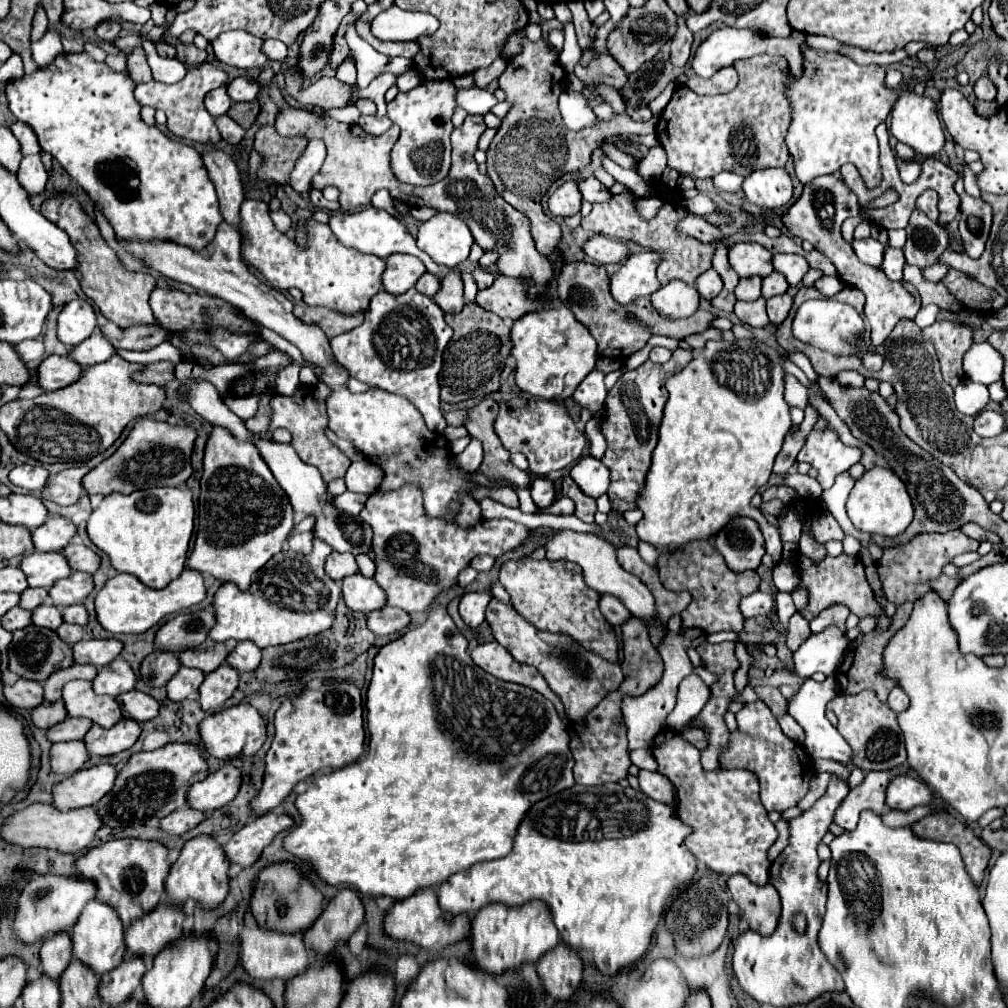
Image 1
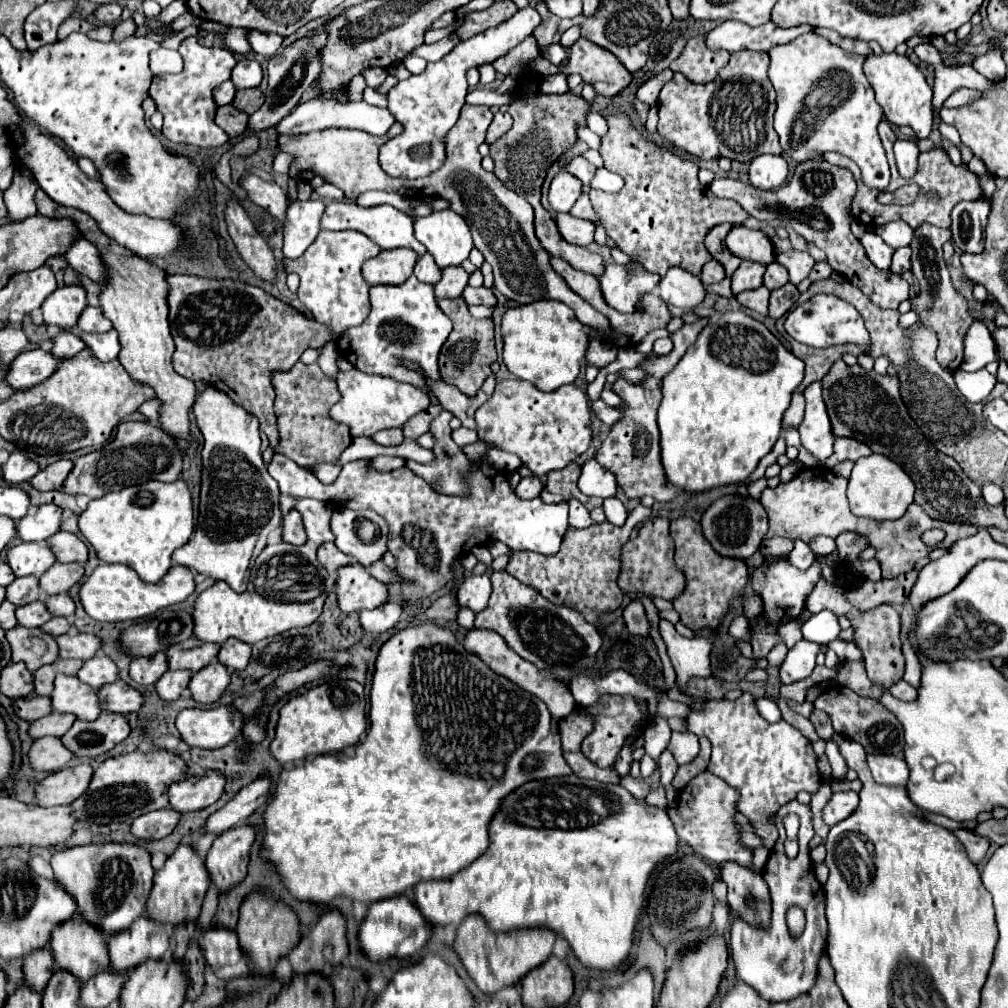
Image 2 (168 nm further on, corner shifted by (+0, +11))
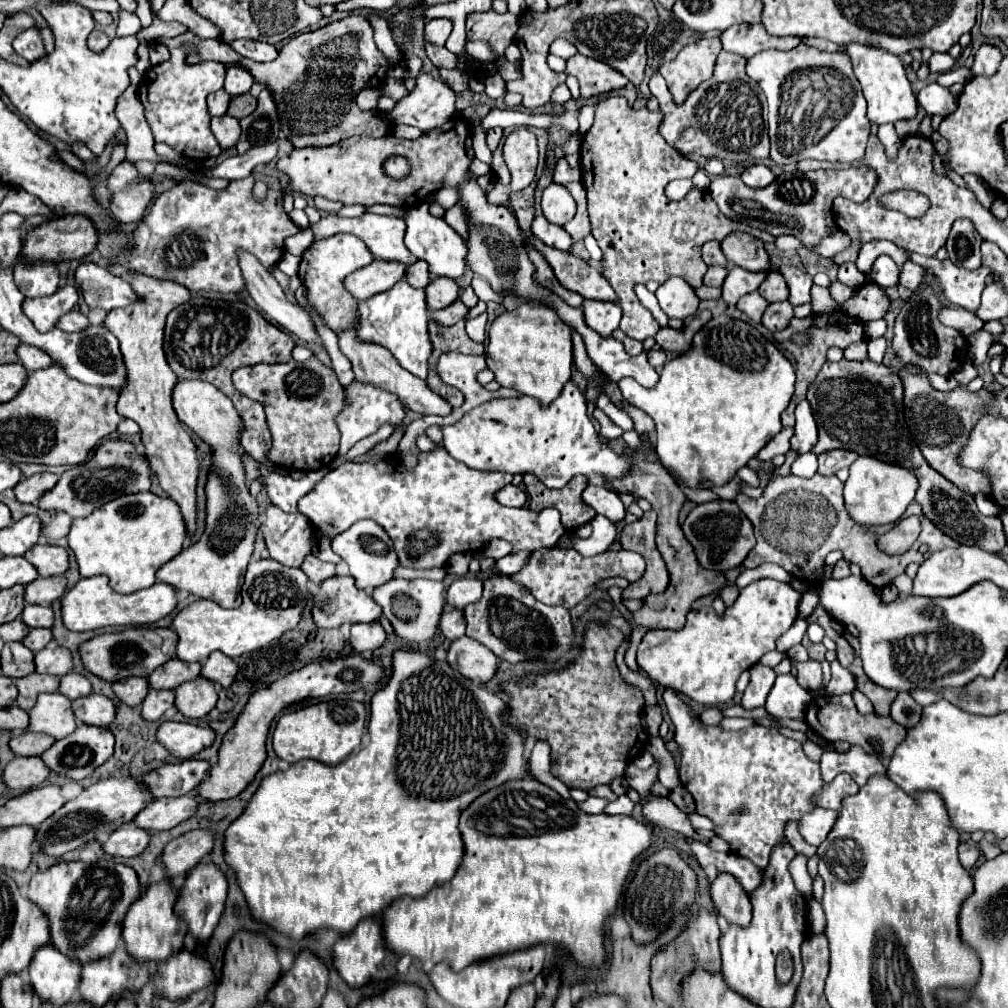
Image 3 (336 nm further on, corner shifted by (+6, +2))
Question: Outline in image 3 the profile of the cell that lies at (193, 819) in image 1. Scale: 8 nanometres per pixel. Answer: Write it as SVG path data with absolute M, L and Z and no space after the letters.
M125 825L125 827L119 827L117 833L109 835L103 841L103 851L109 855L135 857L145 851L149 839L151 839L151 833L145 833L143 829L137 829L133 825Z

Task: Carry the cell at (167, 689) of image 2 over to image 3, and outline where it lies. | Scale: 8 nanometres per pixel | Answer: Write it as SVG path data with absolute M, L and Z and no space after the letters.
M151 689L147 693L147 697L143 699L143 703L141 703L141 707L143 707L141 715L147 721L157 721L169 707L173 707L173 703L175 703L175 693L173 691L169 691L169 689L161 689L161 691Z

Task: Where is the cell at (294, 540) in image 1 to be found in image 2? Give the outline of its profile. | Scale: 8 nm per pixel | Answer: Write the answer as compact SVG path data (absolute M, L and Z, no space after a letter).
M291 510L289 514L283 516L281 528L283 528L283 540L285 540L285 542L289 542L289 544L293 544L293 546L305 544L305 538L307 538L307 536L305 536L303 520L301 520L301 516L299 516L297 510Z

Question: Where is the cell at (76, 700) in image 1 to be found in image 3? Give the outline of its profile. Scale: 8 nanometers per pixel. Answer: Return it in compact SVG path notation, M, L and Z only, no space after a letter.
M41 693L37 705L29 711L29 731L49 733L55 739L63 739L73 729L77 729L77 719L73 717L71 699L61 693Z

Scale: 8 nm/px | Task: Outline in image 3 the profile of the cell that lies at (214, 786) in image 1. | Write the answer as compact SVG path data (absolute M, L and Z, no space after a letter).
M183 795L183 797L165 797L151 801L135 819L133 825L147 829L147 831L165 831L173 829L175 825L187 821L197 813L197 797Z

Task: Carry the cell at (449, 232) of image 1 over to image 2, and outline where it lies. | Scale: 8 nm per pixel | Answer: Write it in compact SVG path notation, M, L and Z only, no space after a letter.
M451 210L431 212L429 216L415 218L415 238L419 238L439 268L459 266L473 250L467 222Z

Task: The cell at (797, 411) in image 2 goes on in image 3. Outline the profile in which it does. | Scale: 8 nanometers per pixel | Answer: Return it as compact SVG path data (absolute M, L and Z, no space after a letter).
M785 427L781 429L763 449L761 453L757 455L757 459L763 459L763 461L769 461L773 459L775 455L785 455L791 447L789 447L789 439L793 437L793 427Z

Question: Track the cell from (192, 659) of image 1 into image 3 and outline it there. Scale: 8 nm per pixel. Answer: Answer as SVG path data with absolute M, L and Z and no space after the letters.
M175 657L175 659L169 659L165 665L157 667L149 675L149 687L151 689L177 689L181 683L199 677L199 673L201 673L201 663L189 665L185 661L177 661Z

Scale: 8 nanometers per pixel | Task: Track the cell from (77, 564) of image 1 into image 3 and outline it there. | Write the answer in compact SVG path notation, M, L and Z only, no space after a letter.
M35 545L25 557L35 565L41 577L63 575L69 569L69 553L59 545Z

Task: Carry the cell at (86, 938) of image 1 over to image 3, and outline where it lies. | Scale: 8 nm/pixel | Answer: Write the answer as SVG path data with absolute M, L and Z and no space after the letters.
M47 943L33 955L29 983L41 1001L51 1001L55 1007L61 1007L79 997L81 969L83 965L79 961L57 953L57 949Z

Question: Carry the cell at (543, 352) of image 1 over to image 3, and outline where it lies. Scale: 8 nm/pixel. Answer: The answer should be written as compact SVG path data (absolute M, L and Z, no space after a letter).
M523 303L513 311L499 315L489 329L487 367L495 373L501 387L513 387L521 395L535 397L541 405L549 405L559 397L563 385L571 379L573 347L571 329L545 305Z

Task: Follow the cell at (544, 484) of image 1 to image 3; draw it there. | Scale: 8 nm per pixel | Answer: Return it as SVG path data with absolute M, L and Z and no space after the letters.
M507 485L505 489L501 489L501 493L497 493L497 501L501 505L505 505L505 507L523 507L527 497L525 497L525 493L519 487Z

